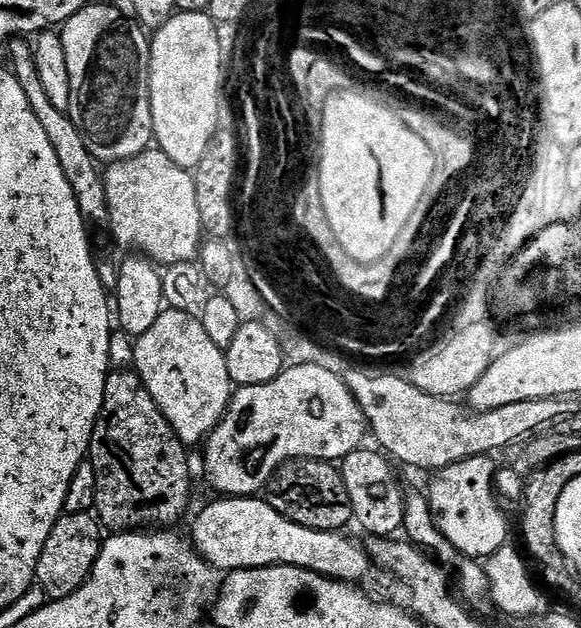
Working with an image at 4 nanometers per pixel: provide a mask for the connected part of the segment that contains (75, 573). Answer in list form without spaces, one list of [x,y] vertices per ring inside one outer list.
[[[64,513],[59,522],[49,531],[45,547],[41,547],[41,559],[37,559],[35,581],[48,594],[50,600],[56,601],[65,595],[73,595],[91,576],[93,563],[103,550],[104,530],[91,513]]]

